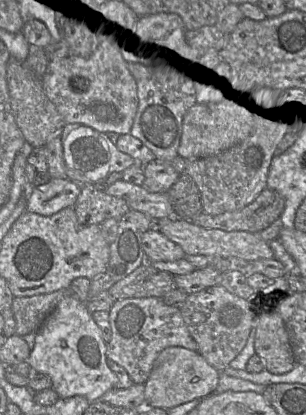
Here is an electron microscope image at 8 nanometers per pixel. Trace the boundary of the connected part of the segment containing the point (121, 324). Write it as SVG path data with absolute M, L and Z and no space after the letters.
M128 298L116 300L109 311L111 339L106 343L107 359L123 367L134 384L144 384L159 353L168 347L183 347L198 351L181 311L166 305L162 298Z

